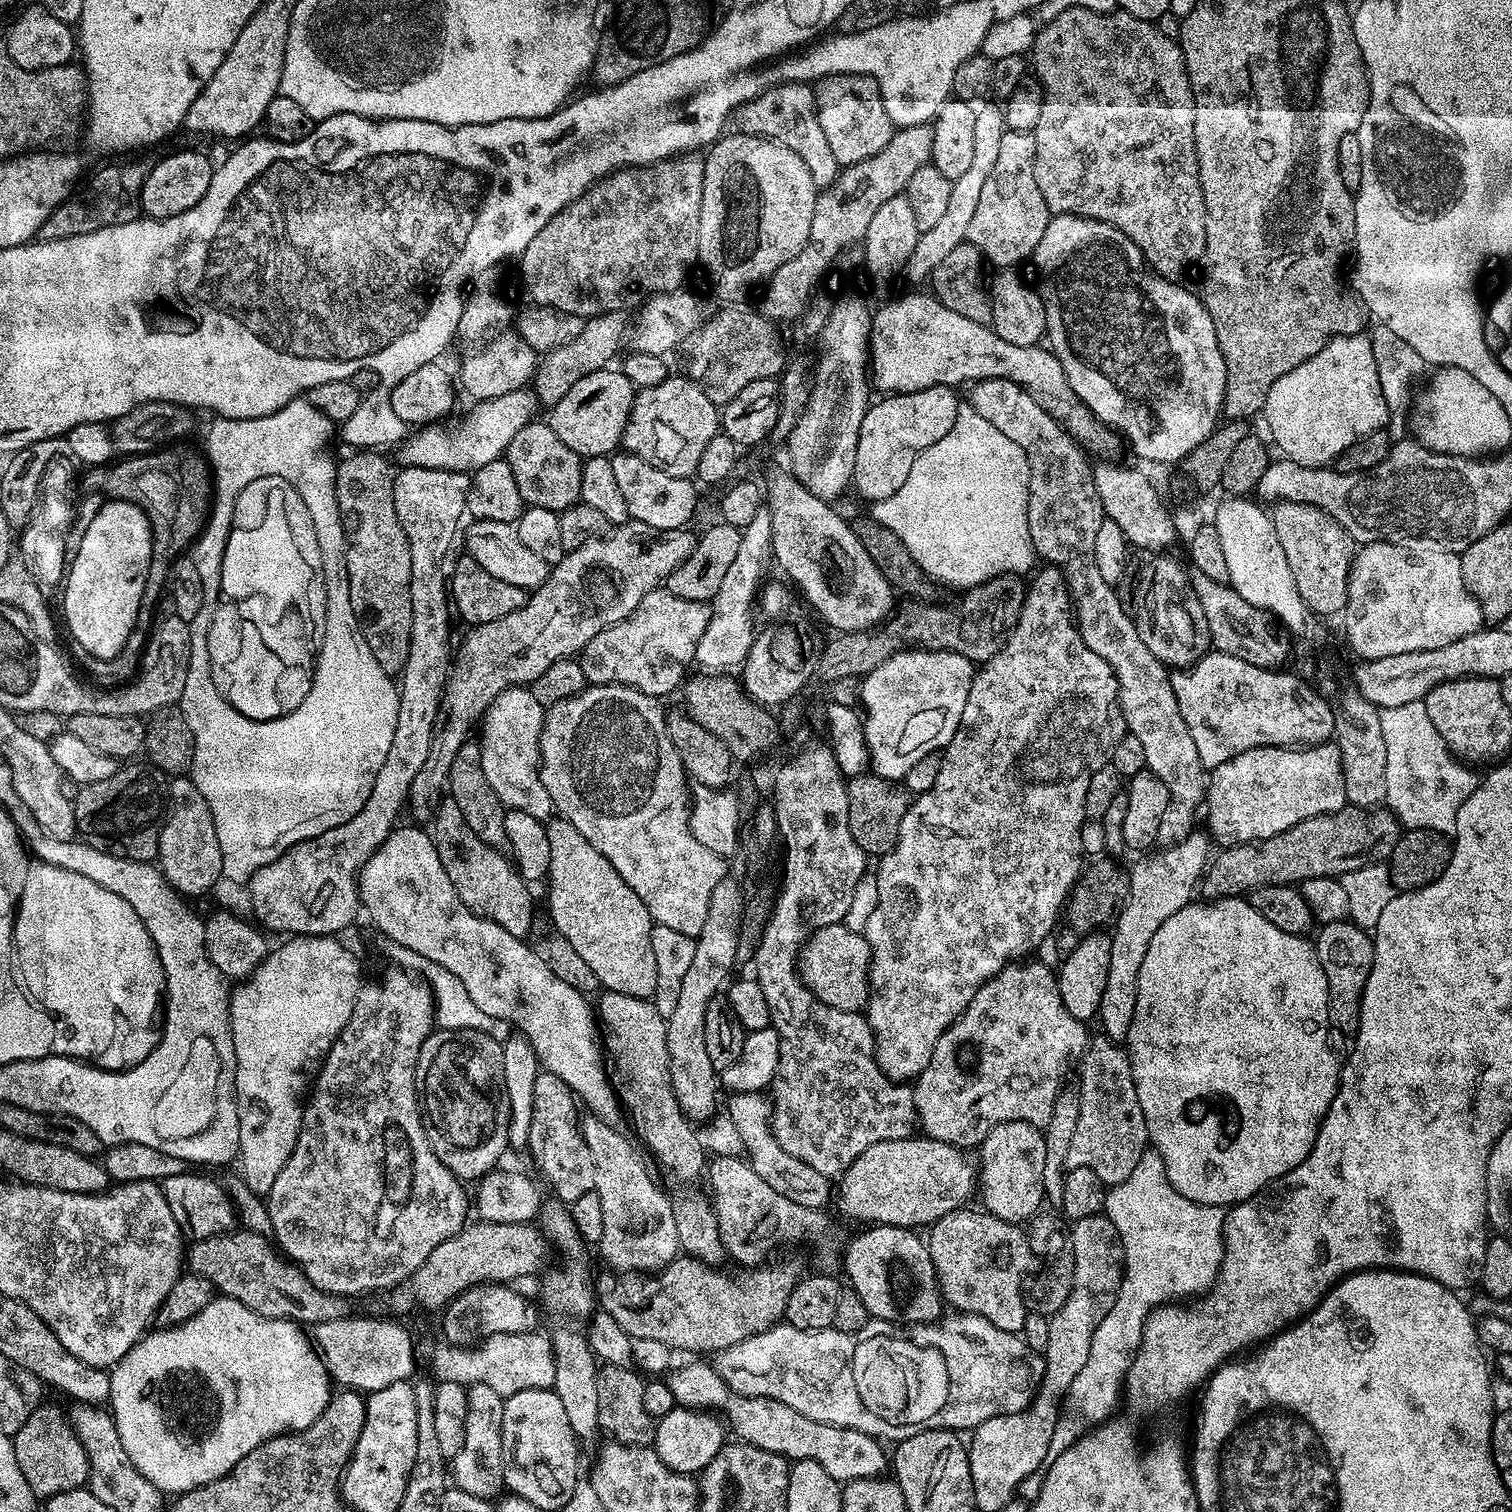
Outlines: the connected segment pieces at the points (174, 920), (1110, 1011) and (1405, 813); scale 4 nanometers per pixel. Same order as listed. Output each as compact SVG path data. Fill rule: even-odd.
M104 852L102 868L86 866L84 876L90 878L90 882L118 894L118 898L130 902L134 914L138 914L142 926L146 926L156 947L158 958L162 962L162 970L164 971L163 996L172 996L172 1000L164 1000L168 1003L168 1036L164 1036L164 1044L160 1044L160 1052L156 1052L156 1056L152 1056L152 1060L148 1060L148 1064L144 1064L144 1068L136 1068L136 1072L128 1072L128 1076L100 1076L100 1072L88 1072L88 1068L80 1068L80 1064L68 1064L68 1060L52 1060L52 1064L36 1064L36 1080L40 1080L40 1072L44 1072L44 1076L52 1076L52 1096L40 1096L40 1104L32 1104L32 1110L57 1116L72 1116L78 1122L86 1122L86 1126L90 1126L90 1130L94 1130L94 1134L98 1134L101 1145L104 1146L113 1144L154 1146L154 1150L162 1150L162 1154L170 1154L174 1158L183 1160L188 1166L192 1166L192 1164L228 1164L231 1160L233 1163L240 1155L240 1143L238 1142L238 1106L236 1105L236 1055L232 1041L232 1027L228 1021L230 984L220 973L218 966L214 966L214 962L210 962L210 958L206 954L204 920L201 917L196 917L184 905L187 903L169 887L168 881L164 879L155 863L143 860L123 860Z
M1193 830L1182 842L1141 855L1144 857L1128 872L1128 901L1124 903L1110 932L1110 971L1106 973L1106 990L1102 990L1098 1013L1099 1031L1110 1040L1124 1042L1130 1034L1130 1022L1134 1022L1134 1002L1138 994L1138 970L1142 970L1142 958L1146 958L1150 938L1154 938L1158 926L1162 926L1170 914L1178 914L1178 910L1193 903L1192 891L1195 888L1197 891L1210 860L1210 840L1201 832Z
M1423 700L1409 702L1404 706L1381 708L1383 741L1386 744L1386 804L1405 829L1421 828L1441 834L1452 834L1456 831L1456 815L1462 810L1462 802L1474 794L1481 782L1467 763L1461 762L1449 752L1442 742L1442 734L1434 730L1434 722L1430 722L1430 714L1426 714Z

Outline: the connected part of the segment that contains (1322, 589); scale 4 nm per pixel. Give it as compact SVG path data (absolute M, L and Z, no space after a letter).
M1281 500L1275 505L1276 509L1271 509L1270 515L1273 520L1274 528L1278 532L1278 539L1282 544L1283 553L1286 554L1286 562L1290 564L1290 570L1294 574L1294 580L1297 582L1298 593L1305 600L1306 606L1310 612L1317 617L1332 616L1343 613L1348 597L1348 575L1352 569L1352 557L1354 555L1354 541L1351 536L1334 522L1322 510L1314 506L1306 506Z

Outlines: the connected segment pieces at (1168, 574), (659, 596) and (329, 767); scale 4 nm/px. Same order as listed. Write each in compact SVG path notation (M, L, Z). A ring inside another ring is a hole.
M1156 554L1143 565L1134 593L1134 619L1136 629L1146 642L1146 650L1154 654L1161 664L1172 670L1187 670L1198 663L1210 651L1212 639L1206 626L1206 614L1202 614L1202 602L1198 602L1198 594L1192 589L1192 578L1189 569L1179 564L1172 554Z
M667 587L655 588L622 622L594 634L590 642L580 653L578 659L582 666L582 674L589 685L594 684L625 684L631 688L637 688L642 694L665 698L672 691L679 689L685 683L684 671L693 667L696 659L695 651L698 650L698 642L706 631L707 622L710 620L710 603L690 602L686 598L678 598L668 592Z
M304 398L292 400L278 411L262 417L245 420L216 418L213 421L208 428L203 451L212 469L214 495L205 526L190 547L190 558L198 569L198 575L202 577L202 610L198 610L190 622L190 666L178 708L185 720L195 721L195 716L200 719L200 725L197 723L192 733L194 758L190 779L198 794L206 798L206 806L210 806L210 814L214 818L214 834L218 834L218 846L222 850L223 879L244 886L259 868L274 862L284 853L285 844L293 847L297 844L297 837L305 836L308 839L308 834L321 836L326 826L330 830L330 824L338 826L362 810L366 798L372 792L374 778L378 778L378 770L382 770L382 762L386 762L390 742L394 742L400 694L397 681L389 672L382 670L382 666L378 666L378 658L370 654L370 646L366 646L366 638L362 638L362 630L350 606L350 578L346 574L344 561L346 534L336 497L337 461L320 452L324 443L334 436L333 421L327 420ZM267 476L286 478L286 482L290 482L298 494L302 494L302 502L306 502L306 510L310 510L314 534L318 534L318 550L322 554L326 614L324 640L316 658L316 672L312 675L310 694L306 694L302 706L290 714L279 716L277 720L251 720L238 710L228 712L230 702L220 704L222 694L218 694L210 674L208 635L210 622L214 622L216 606L220 602L222 558L226 554L228 535L232 533L234 502L238 494L250 486L250 482Z

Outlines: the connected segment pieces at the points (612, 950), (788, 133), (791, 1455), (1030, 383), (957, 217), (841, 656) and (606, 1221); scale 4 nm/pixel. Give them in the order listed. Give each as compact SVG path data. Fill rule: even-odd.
M556 818L547 825L550 838L550 870L546 877L548 884L548 912L552 915L552 924L555 931L585 960L594 970L597 985L603 986L607 991L617 992L633 996L639 1000L647 1000L652 997L658 982L658 970L654 970L654 950L650 946L650 934L652 933L652 915L642 906L642 900L618 878L618 872L569 820Z
M805 81L778 84L763 93L758 99L737 108L734 114L735 128L741 135L765 137L774 140L787 149L794 150L810 170L812 179L818 188L828 187L840 173L840 165L830 146L826 134L818 123L815 91Z
M709 1363L684 1364L678 1368L669 1371L666 1376L668 1389L677 1405L681 1408L715 1410L726 1421L727 1427L731 1431L733 1428L740 1435L737 1437L743 1443L753 1444L755 1448L761 1448L770 1454L778 1454L789 1462L818 1462L818 1466L822 1466L822 1470L826 1470L826 1474L830 1474L830 1478L837 1482L874 1479L883 1477L889 1471L889 1453L884 1453L885 1445L872 1436L853 1428L839 1428L814 1422L798 1414L798 1410L790 1410L790 1406L786 1406L781 1400L737 1396L722 1382L715 1367Z
M908 292L889 304L884 304L880 309L875 309L872 318L872 339L870 341L870 384L880 394L903 394L905 392L917 392L918 390L930 390L934 386L946 386L952 388L956 384L967 385L978 380L1013 380L1018 387L1026 390L1046 414L1057 420L1064 431L1076 441L1085 453L1099 458L1104 462L1112 462L1117 459L1122 448L1122 440L1119 435L1113 433L1103 420L1098 420L1096 415L1086 407L1074 394L1066 374L1062 370L1062 362L1058 362L1056 354L1047 347L1035 344L1034 346L1010 346L992 331L987 324L970 322L970 318L962 318L962 314L954 314L937 296L924 292Z
M988 100L976 108L973 137L973 161L969 169L961 178L953 181L949 203L945 215L941 217L937 225L930 230L921 233L914 252L908 259L905 275L912 282L920 282L927 279L933 268L954 250L955 246L965 243L967 239L970 221L974 218L975 207L978 206L979 195L982 194L983 183L986 182L994 165L998 162L999 146L1002 142L1002 134L1005 132L1003 107L995 101Z
M996 576L978 587L967 589L953 606L906 600L887 620L868 628L835 635L813 663L809 680L816 680L821 690L840 678L862 678L896 652L909 648L960 654L973 664L988 661L1002 648L1017 624L1027 592L1025 581L1018 576Z
M591 1114L585 1117L580 1120L580 1133L590 1150L590 1159L594 1162L594 1190L598 1194L598 1202L602 1202L602 1238L598 1245L600 1256L616 1274L655 1274L676 1259L680 1252L670 1196L667 1191L656 1186L635 1148L612 1129L611 1123Z

